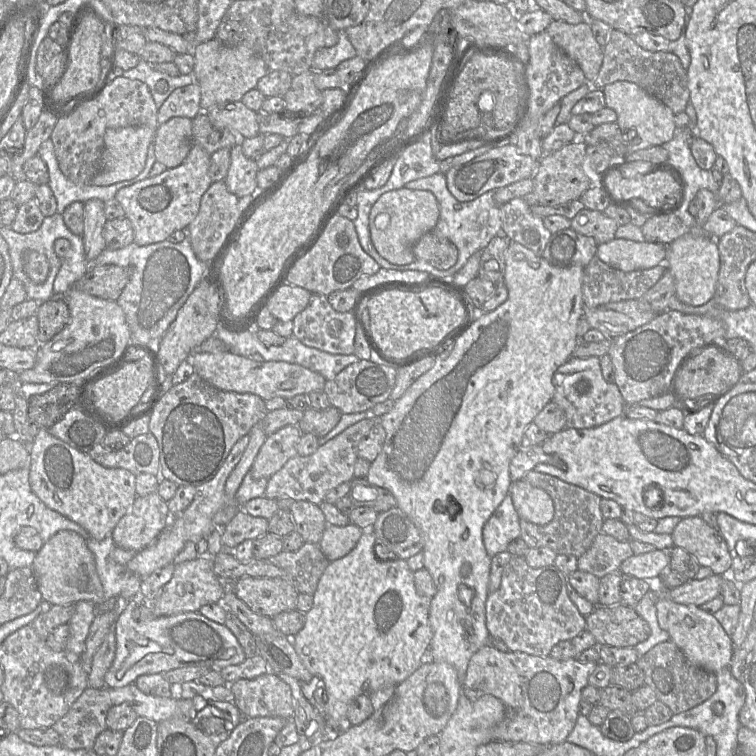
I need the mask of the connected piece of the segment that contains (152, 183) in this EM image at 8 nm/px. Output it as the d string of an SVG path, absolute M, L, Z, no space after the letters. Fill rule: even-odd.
M192 144L181 165L120 189L115 199L132 224L134 242L139 246L146 246L167 240L175 231L187 229L196 218L202 196L212 183L210 155L202 147Z

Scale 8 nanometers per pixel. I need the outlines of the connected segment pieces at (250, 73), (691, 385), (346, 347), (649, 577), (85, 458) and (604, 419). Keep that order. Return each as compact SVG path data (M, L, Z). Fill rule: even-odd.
M216 38L197 44L187 53L194 56L193 73L200 87L202 111L224 102L241 101L244 94L256 88L258 81L268 72L264 60L249 48L225 45Z
M707 345L695 351L679 368L673 382L673 392L678 398L702 400L706 396L717 396L735 386L743 374L741 361L720 353L714 346Z
M312 294L306 308L298 313L292 322L293 336L304 345L331 354L353 354L356 327L360 327L356 311L337 312L330 305L327 296Z
M655 548L651 552L640 555L632 555L620 566L620 572L624 576L634 576L645 579L650 583L656 582L670 567L670 554L668 550Z
M39 429L29 446L32 491L50 509L67 517L84 528L95 540L101 541L109 536L119 520L127 513L135 501L135 475L122 468L106 468L92 460L89 454L78 451L64 441L50 434L48 429Z
M571 357L553 375L555 393L553 401L564 411L567 426L575 429L588 429L603 425L614 418L624 415L626 402L618 386L604 379L600 359Z

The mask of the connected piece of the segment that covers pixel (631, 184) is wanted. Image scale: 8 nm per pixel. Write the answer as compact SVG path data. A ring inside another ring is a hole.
M654 171L640 177L618 176L616 178L614 174L611 174L606 183L615 198L623 201L630 201L634 198L641 199L651 210L660 210L679 200L679 185L666 171Z

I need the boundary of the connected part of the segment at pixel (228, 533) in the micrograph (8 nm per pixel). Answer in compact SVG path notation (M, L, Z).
M239 509L231 521L221 530L223 550L232 551L245 540L255 540L268 533L268 520L254 517Z

